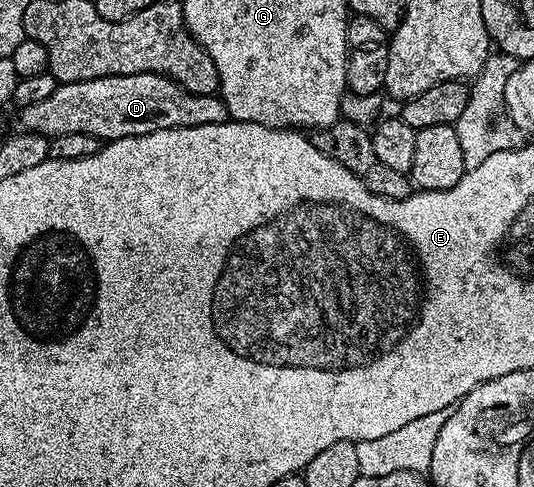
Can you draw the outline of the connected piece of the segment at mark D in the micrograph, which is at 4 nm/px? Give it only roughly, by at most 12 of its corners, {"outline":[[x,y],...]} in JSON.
{"outline":[[160,74],[65,82],[21,131],[111,140],[229,121]]}

